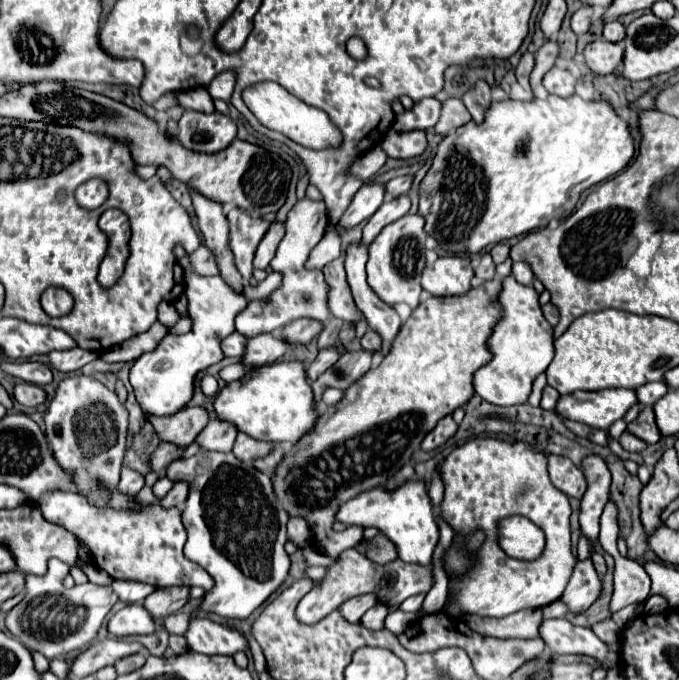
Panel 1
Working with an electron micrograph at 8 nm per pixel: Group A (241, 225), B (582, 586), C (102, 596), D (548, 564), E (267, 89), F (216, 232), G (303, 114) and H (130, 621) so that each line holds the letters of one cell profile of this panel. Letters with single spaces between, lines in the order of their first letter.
A
B
C
D
E G
F
H

